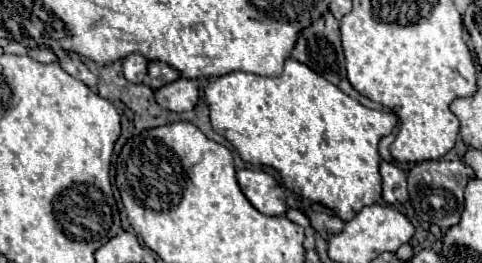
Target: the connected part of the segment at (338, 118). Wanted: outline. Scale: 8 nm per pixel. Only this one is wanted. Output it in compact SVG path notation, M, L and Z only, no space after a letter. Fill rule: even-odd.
M288 59L286 65L284 65L284 71L280 77L258 77L258 75L252 75L252 73L228 73L228 75L222 75L218 79L212 79L208 81L208 85L204 87L204 97L206 97L206 103L210 107L210 121L212 121L212 127L216 133L220 133L222 137L226 137L234 147L236 151L240 153L240 157L252 165L262 165L262 167L272 167L274 171L280 173L282 177L282 183L292 189L294 193L298 193L300 197L304 199L310 199L314 203L322 203L324 207L332 209L336 213L336 217L340 217L342 221L350 221L354 219L362 207L366 205L372 205L372 203L378 203L380 197L382 197L382 177L380 177L380 153L378 153L378 141L386 135L392 133L392 129L396 127L398 123L398 117L394 113L386 113L386 111L378 111L378 109L368 109L364 107L360 101L348 97L346 93L342 93L336 85L328 83L324 77L316 75L312 69L304 67L302 63L296 63L296 59Z

